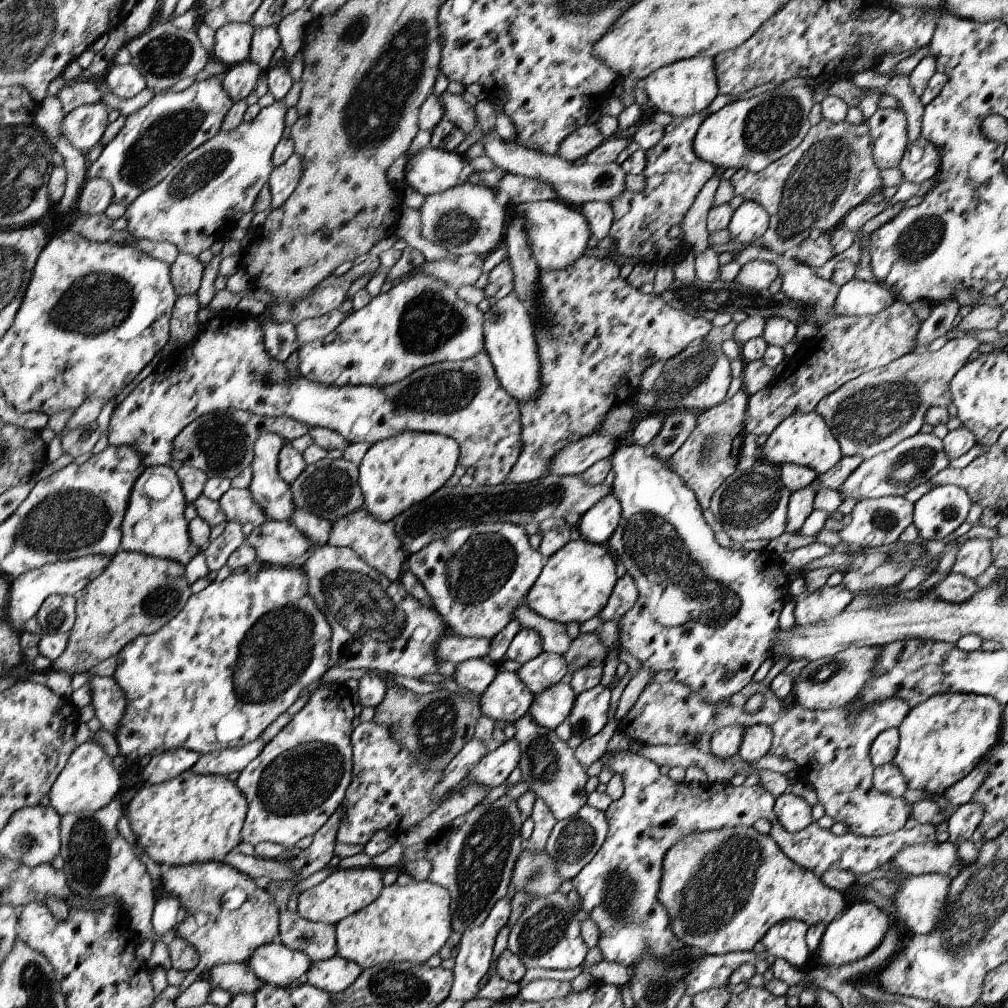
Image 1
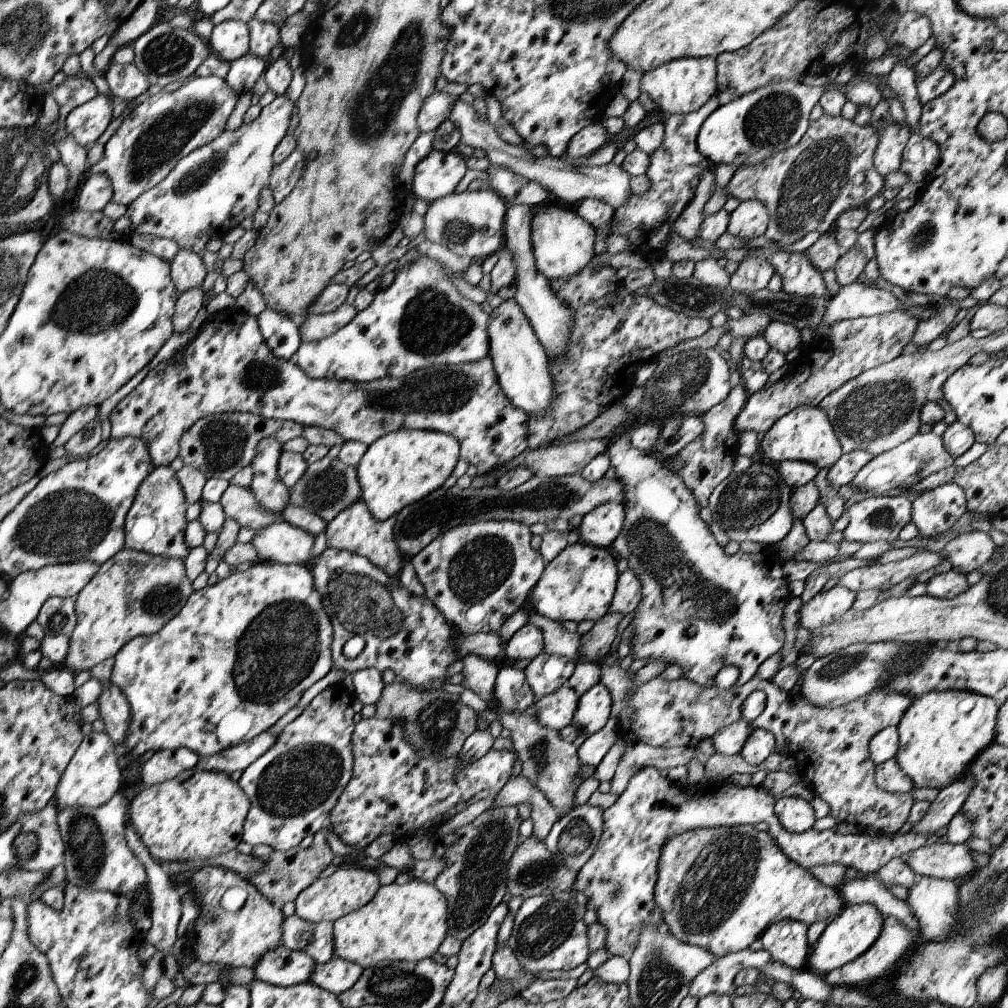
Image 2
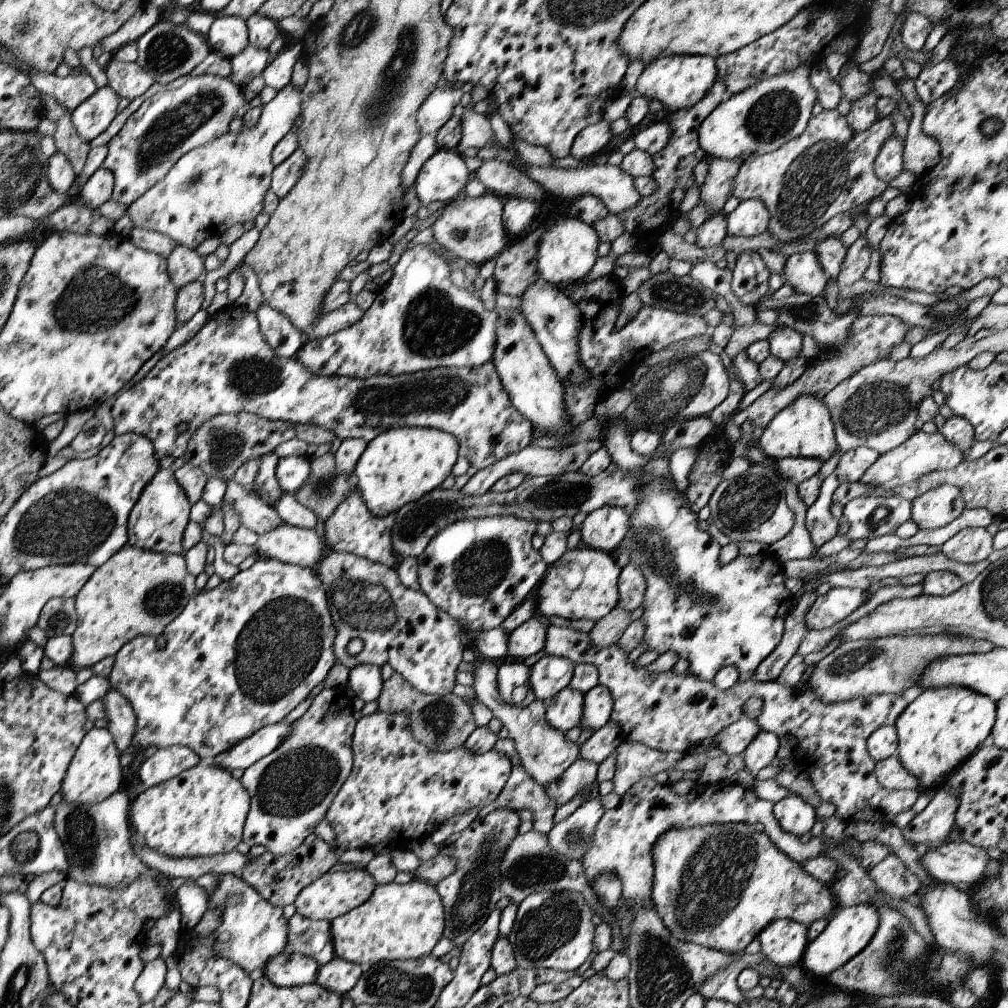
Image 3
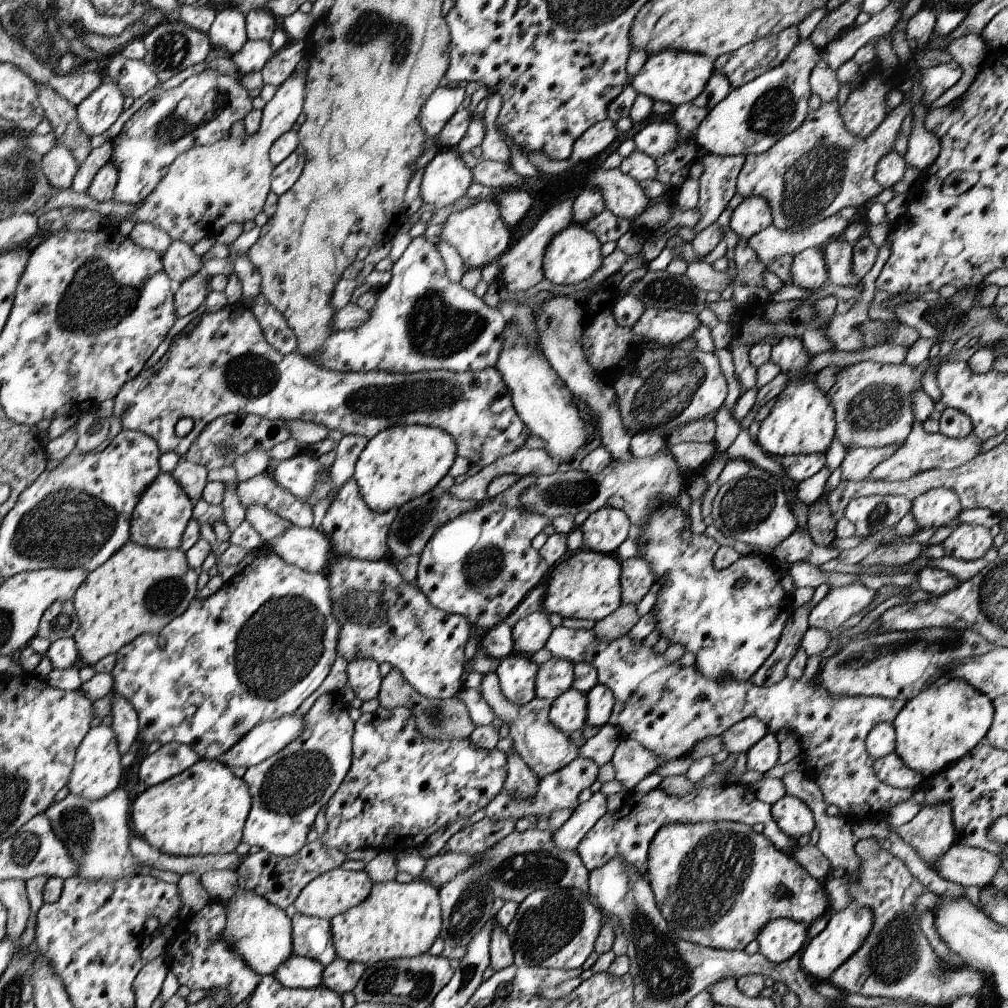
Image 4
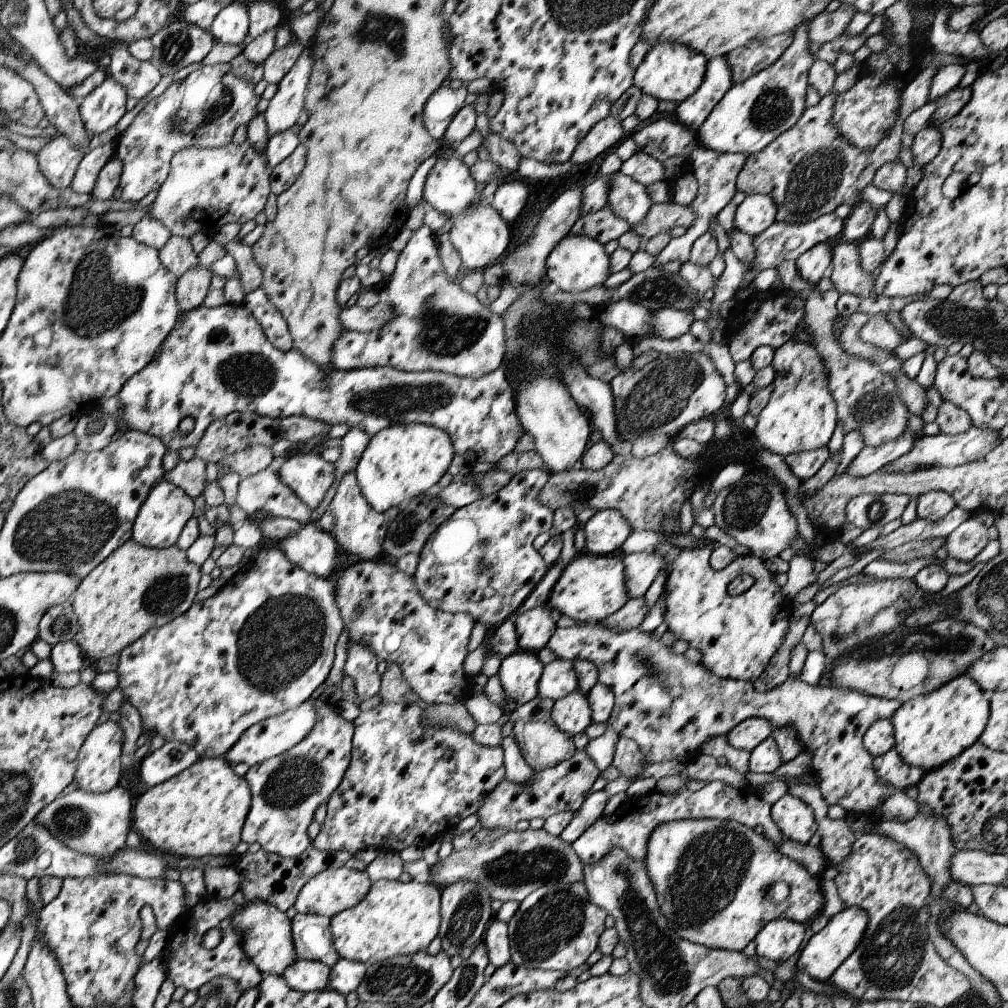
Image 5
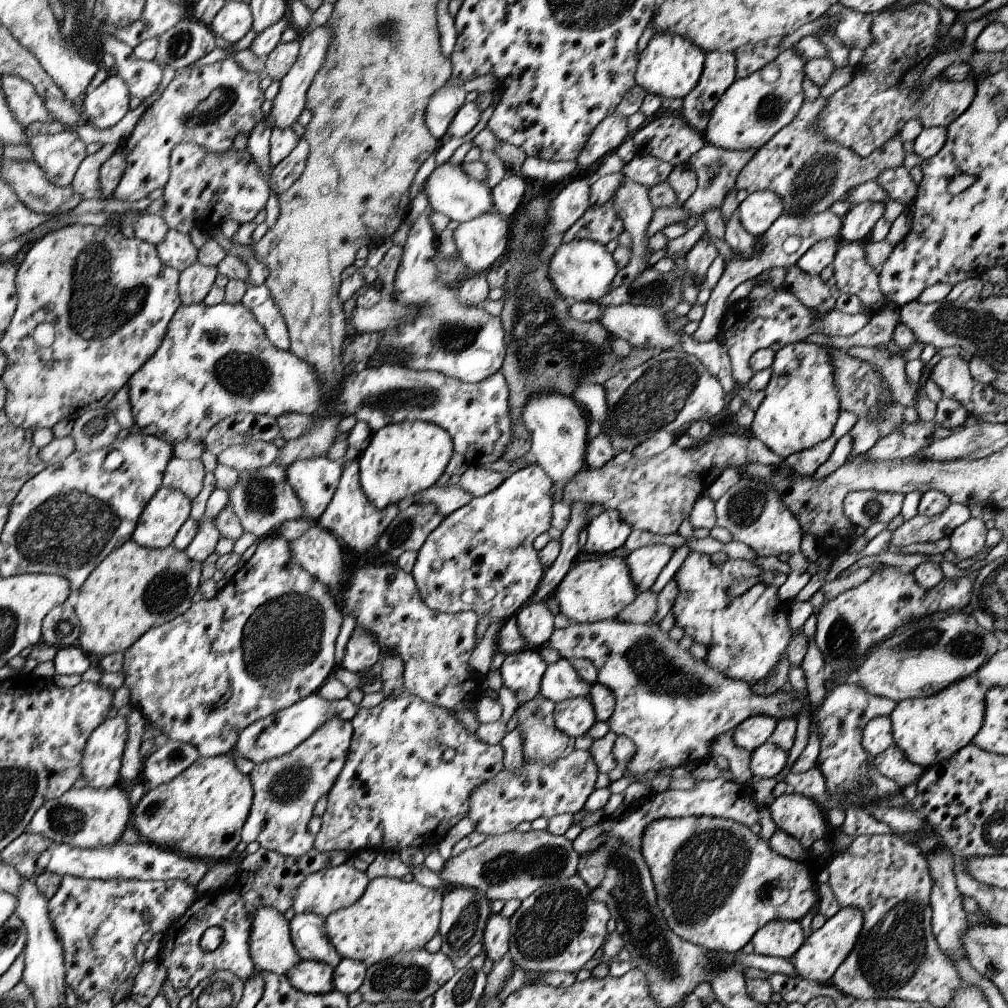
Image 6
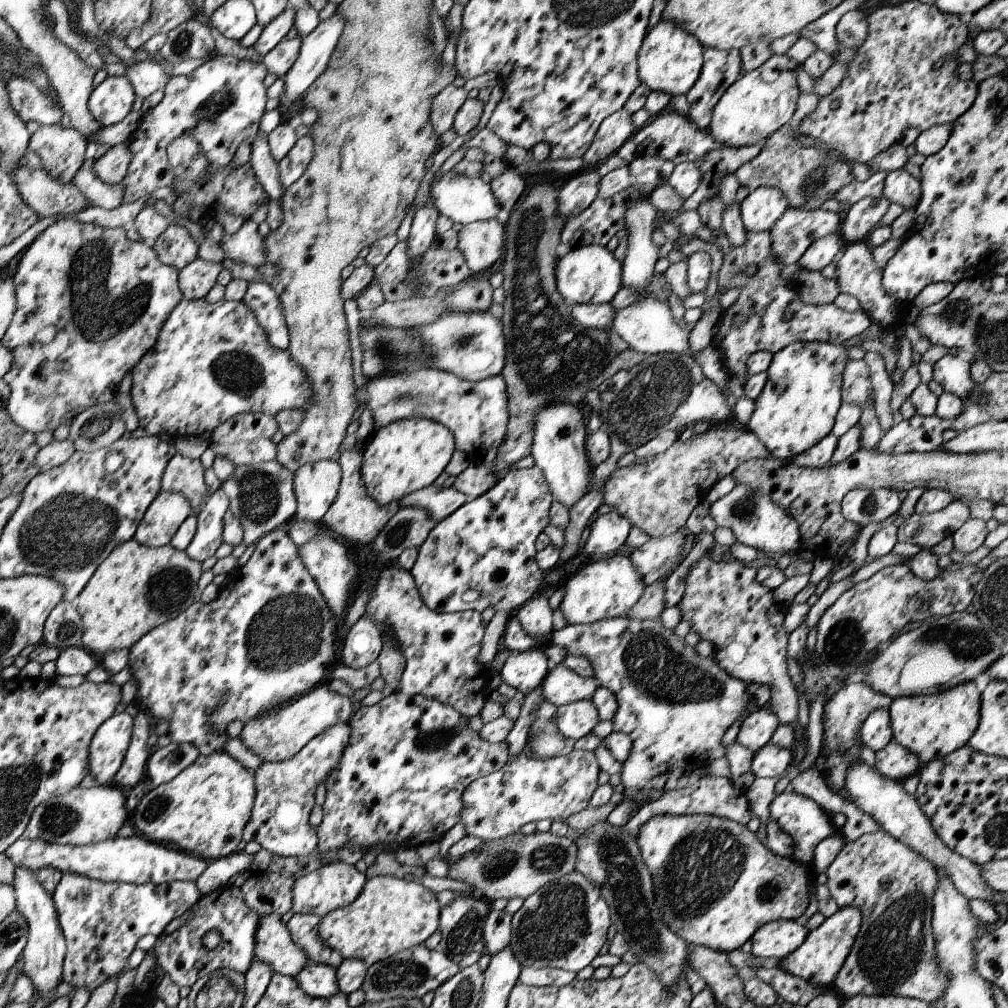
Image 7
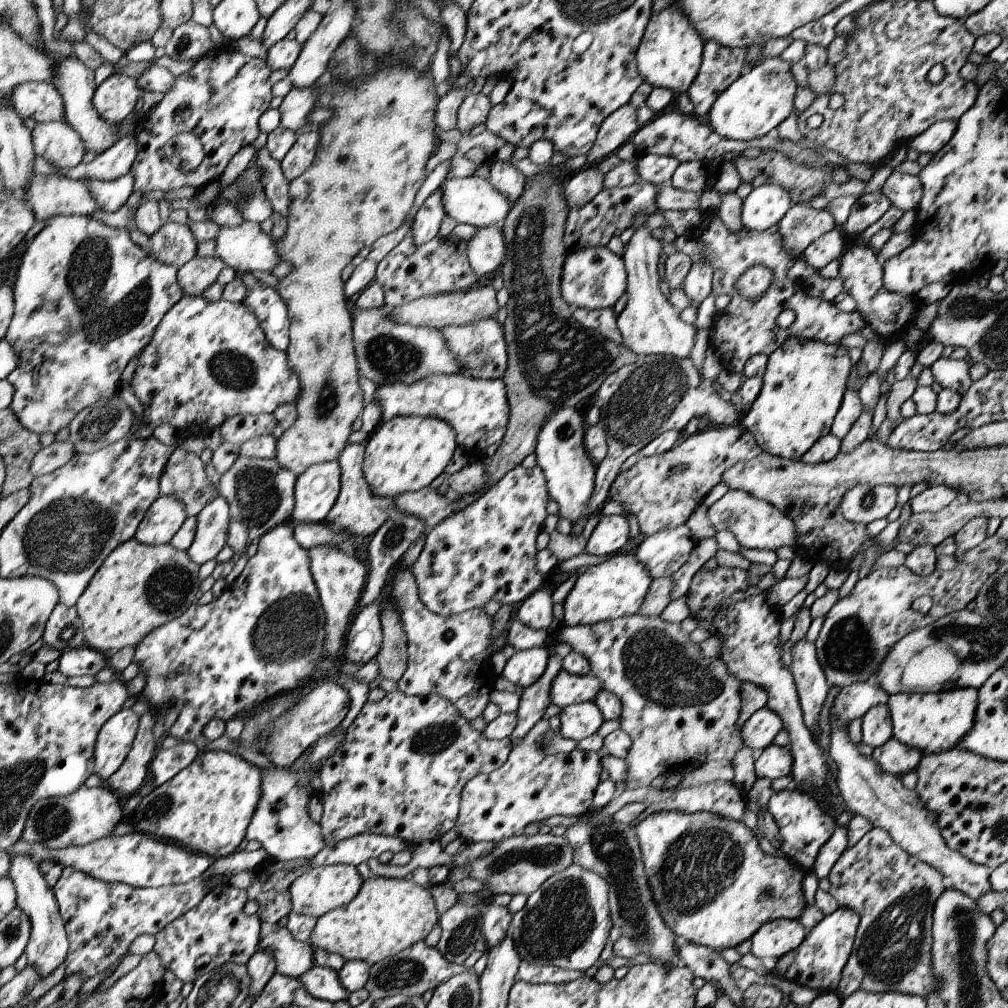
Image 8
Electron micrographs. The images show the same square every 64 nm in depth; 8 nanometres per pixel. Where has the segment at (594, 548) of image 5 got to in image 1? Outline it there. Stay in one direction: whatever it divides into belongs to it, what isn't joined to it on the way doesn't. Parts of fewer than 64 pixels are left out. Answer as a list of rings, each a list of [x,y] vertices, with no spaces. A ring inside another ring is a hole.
[[[612,494],[601,498],[581,515],[578,524],[581,538],[594,544],[606,544],[622,518],[620,501]]]

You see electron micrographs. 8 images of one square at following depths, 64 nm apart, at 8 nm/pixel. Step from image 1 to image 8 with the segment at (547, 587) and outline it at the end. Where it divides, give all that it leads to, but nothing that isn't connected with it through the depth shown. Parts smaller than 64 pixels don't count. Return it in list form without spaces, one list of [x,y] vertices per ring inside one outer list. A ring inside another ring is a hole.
[[[634,554],[612,555],[609,560],[588,566],[586,572],[579,574],[566,598],[563,600],[563,625],[589,625],[610,619],[636,615],[652,578]]]

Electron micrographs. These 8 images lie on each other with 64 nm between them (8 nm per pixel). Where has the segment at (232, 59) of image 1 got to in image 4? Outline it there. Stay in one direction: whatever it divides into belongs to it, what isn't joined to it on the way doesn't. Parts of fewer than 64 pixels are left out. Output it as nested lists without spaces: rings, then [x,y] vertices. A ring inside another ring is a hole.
[[[234,6],[220,8],[207,32],[212,48],[237,53],[249,40],[245,18]]]

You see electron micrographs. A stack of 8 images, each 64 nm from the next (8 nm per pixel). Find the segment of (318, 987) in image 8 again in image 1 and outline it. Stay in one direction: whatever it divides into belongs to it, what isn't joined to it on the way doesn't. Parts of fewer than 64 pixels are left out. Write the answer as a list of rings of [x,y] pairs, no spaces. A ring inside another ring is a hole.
[[[274,940],[268,945],[262,945],[254,952],[253,956],[247,960],[254,974],[264,983],[268,983],[277,987],[289,986],[291,982],[298,979],[304,979],[311,961],[309,956],[302,951],[292,950],[287,947],[282,940]]]

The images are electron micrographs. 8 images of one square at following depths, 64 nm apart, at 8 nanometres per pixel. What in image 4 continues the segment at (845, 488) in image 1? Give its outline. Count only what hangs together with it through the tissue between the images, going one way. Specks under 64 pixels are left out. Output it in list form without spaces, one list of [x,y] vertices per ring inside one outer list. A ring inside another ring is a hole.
[[[915,422],[911,433],[899,446],[899,449],[880,462],[879,465],[876,465],[868,478],[894,483],[908,480],[915,474],[932,469],[952,470],[970,462],[978,454],[982,442],[984,441],[976,438],[973,432],[963,439],[953,439],[940,432],[926,433],[922,425]]]

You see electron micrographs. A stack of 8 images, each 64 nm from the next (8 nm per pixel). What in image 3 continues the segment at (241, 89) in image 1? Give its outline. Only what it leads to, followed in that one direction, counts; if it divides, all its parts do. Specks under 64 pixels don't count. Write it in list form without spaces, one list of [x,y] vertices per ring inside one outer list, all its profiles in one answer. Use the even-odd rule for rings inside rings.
[[[248,45],[240,54],[231,58],[231,74],[228,78],[243,88],[252,78],[262,74],[262,71],[268,66],[268,49]]]

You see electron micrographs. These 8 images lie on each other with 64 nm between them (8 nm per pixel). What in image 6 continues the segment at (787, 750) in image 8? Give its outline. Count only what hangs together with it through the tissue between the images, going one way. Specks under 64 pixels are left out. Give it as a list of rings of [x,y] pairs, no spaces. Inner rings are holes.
[[[768,740],[751,752],[750,770],[754,778],[772,778],[784,770],[787,758],[786,751]]]

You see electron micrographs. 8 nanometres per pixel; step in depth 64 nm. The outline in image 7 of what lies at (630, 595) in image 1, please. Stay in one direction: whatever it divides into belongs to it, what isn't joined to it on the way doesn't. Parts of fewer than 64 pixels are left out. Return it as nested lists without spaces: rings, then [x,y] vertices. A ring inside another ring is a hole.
[[[686,528],[670,536],[652,537],[629,556],[636,570],[643,576],[646,586],[660,581],[675,566],[682,552]]]

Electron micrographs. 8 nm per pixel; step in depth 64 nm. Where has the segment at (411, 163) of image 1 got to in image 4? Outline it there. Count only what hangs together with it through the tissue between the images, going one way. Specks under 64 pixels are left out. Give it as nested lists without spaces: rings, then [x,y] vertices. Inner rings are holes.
[[[456,148],[437,152],[425,166],[420,196],[423,202],[432,203],[437,209],[444,208],[462,198],[472,182],[471,168],[462,161]]]

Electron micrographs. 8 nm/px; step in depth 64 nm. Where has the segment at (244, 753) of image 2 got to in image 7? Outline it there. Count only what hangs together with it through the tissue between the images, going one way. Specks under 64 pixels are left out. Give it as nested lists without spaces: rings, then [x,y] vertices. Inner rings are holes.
[[[319,685],[296,700],[248,721],[238,736],[242,744],[264,761],[283,761],[291,759],[317,734],[337,722],[348,723],[353,715],[353,702],[350,697],[340,696]]]

